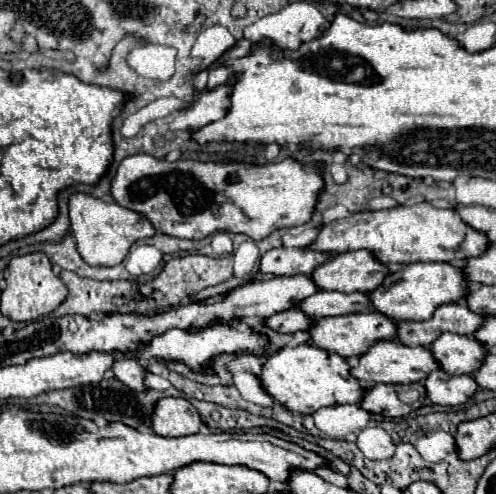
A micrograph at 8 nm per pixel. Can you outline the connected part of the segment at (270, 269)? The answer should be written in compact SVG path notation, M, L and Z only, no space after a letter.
M278 247L270 249L268 253L262 255L260 259L260 273L262 275L296 275L304 273L310 275L320 263L324 263L326 255L312 251L312 249L288 249L288 247Z

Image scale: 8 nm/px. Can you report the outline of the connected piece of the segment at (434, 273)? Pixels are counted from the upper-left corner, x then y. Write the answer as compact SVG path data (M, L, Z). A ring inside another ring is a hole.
M410 263L390 273L376 289L368 293L372 309L392 321L426 321L442 303L454 303L466 293L462 271L450 263Z

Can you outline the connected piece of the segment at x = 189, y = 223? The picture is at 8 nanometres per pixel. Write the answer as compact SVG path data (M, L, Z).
M130 155L120 161L114 179L110 181L112 199L146 217L154 229L170 237L180 239L204 239L214 231L244 233L254 241L268 237L276 229L304 225L310 221L316 197L324 187L320 169L316 165L302 165L294 159L284 159L280 163L198 163L198 161L174 161L156 159L152 155Z

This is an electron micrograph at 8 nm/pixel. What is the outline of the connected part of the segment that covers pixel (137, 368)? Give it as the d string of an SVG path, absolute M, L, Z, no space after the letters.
M120 357L120 361L116 361L116 365L112 365L112 373L116 379L120 379L130 389L134 389L134 391L144 389L144 383L142 383L144 367L136 359Z

